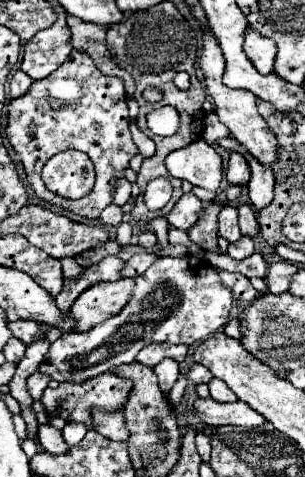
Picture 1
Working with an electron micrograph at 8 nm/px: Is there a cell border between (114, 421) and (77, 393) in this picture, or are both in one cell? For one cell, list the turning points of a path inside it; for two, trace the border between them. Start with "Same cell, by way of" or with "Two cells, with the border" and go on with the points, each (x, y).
Two cells, with the border (93, 429), (91, 420), (91, 410), (93, 408), (104, 408), (110, 411), (115, 411), (118, 410), (120, 407), (124, 407)

